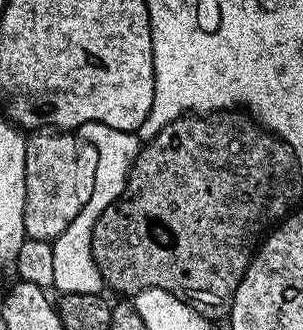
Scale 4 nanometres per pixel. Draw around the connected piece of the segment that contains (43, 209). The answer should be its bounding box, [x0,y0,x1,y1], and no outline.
[25,131,97,242]

